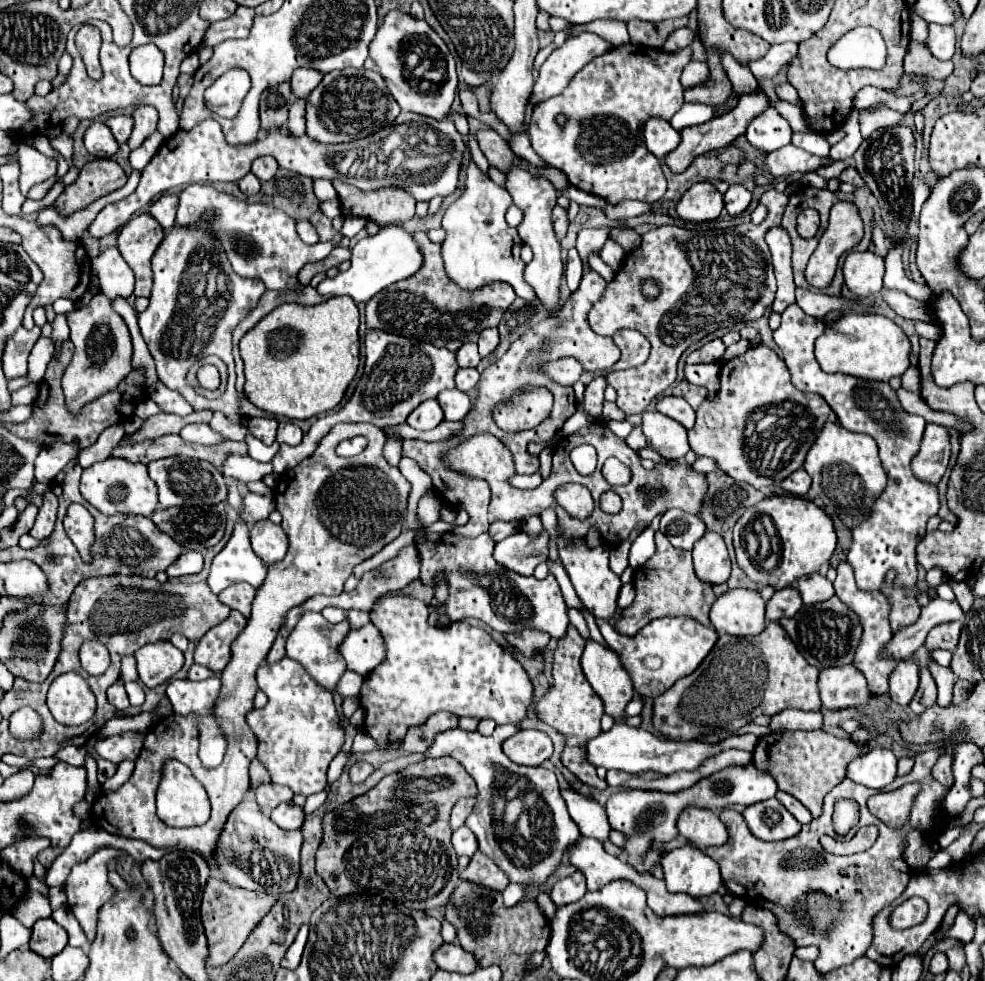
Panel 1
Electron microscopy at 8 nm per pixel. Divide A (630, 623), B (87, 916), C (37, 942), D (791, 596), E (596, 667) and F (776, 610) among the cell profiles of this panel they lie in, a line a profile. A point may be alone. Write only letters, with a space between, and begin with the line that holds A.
A
B
C
D F
E

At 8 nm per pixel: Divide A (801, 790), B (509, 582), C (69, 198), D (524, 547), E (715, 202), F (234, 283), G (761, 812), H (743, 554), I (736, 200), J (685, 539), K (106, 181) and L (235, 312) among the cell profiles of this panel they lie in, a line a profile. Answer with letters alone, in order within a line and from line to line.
A
B
C K
D
E
F L
G
H
I
J

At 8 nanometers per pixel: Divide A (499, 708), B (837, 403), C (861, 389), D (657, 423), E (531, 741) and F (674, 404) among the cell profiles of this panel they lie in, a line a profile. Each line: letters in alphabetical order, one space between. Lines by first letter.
A
B C
D
E
F

